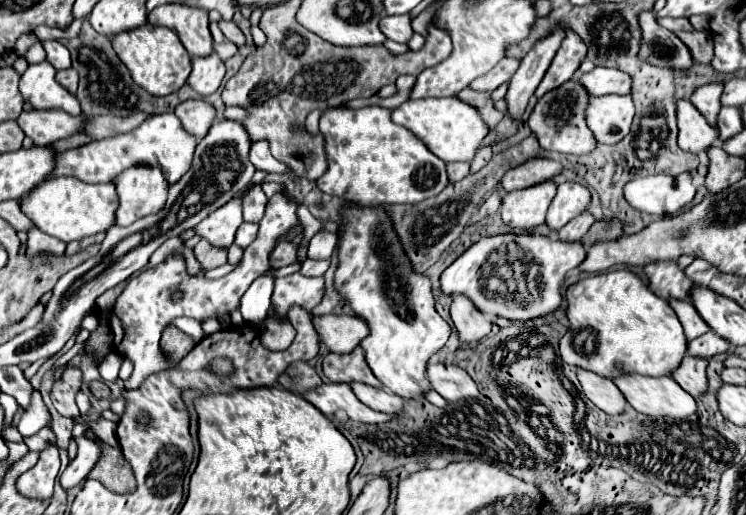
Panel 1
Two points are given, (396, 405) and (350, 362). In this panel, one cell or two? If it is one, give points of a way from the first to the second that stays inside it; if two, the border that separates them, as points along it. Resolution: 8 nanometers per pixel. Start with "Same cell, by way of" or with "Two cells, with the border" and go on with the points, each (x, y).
Two cells, with the border (351, 384), (353, 382), (360, 382), (365, 383), (366, 385), (372, 385), (372, 387), (383, 388)

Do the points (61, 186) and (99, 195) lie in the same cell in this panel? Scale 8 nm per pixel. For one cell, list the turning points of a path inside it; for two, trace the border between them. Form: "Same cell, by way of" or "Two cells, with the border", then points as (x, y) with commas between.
Same cell, by way of (73, 191)

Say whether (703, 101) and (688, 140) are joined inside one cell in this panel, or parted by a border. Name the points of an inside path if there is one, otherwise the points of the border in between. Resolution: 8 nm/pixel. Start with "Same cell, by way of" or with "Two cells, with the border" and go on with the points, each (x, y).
Two cells, with the border (689, 100), (694, 104), (694, 107), (698, 109), (698, 111), (706, 118), (706, 121), (712, 127), (717, 128)

